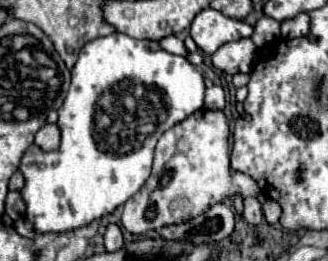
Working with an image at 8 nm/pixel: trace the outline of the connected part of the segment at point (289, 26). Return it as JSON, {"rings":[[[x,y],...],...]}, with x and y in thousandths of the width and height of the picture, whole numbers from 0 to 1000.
{"rings":[[[893,61],[869,84],[857,84],[857,146],[899,146],[899,138],[936,138],[942,123],[942,61]]]}

